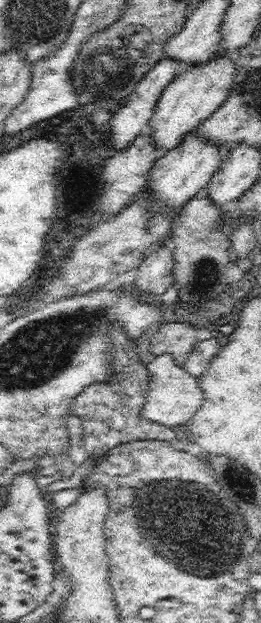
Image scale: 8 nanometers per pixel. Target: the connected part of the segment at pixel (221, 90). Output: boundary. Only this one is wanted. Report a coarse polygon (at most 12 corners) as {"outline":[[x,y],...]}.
{"outline":[[217,52],[182,68],[149,121],[178,147],[231,93],[239,67]]}

